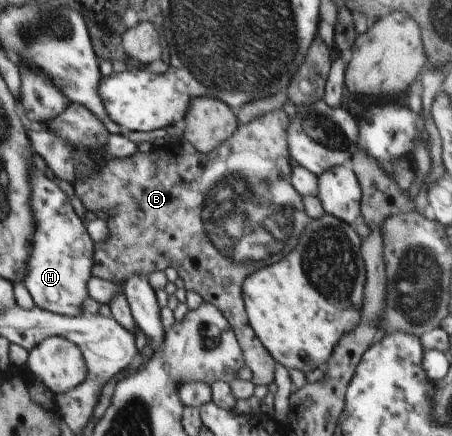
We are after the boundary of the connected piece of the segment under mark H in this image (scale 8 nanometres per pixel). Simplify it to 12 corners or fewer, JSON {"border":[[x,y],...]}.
{"border":[[31,168],[37,226],[23,281],[80,316],[95,242],[58,181]]}

